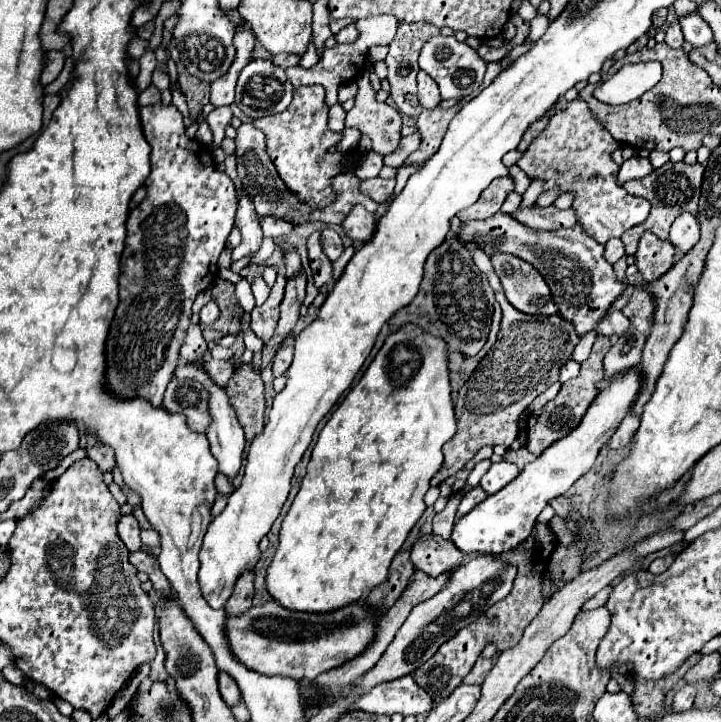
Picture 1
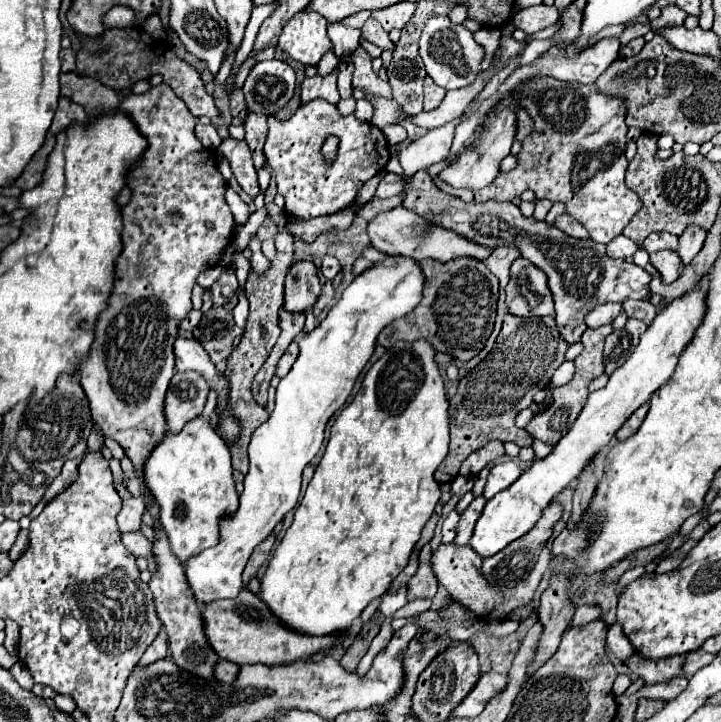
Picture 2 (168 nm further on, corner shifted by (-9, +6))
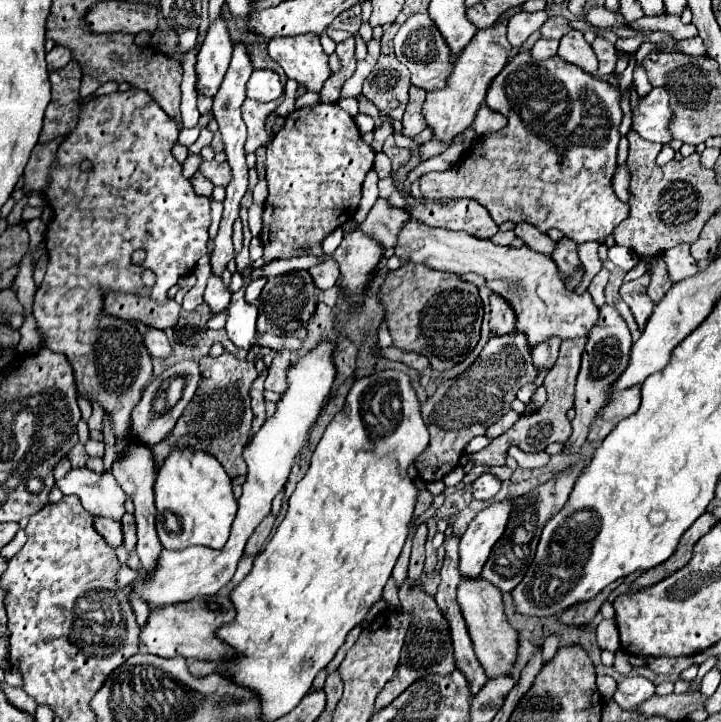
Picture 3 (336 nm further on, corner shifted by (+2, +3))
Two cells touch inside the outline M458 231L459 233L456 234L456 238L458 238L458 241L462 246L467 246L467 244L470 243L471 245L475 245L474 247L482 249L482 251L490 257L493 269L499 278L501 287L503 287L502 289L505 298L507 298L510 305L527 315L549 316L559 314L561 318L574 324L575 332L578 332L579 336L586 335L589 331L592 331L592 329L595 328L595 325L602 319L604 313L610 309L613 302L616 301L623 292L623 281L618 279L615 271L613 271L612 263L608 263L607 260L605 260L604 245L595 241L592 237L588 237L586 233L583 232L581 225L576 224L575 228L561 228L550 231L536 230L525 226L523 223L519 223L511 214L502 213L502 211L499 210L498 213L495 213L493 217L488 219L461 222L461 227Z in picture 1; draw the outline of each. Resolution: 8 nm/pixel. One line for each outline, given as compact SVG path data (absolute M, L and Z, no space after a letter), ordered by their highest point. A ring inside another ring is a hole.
M499 210L488 219L461 222L458 231L456 238L462 246L470 243L490 258L496 253L511 254L533 265L550 288L558 307L557 314L573 323L579 336L592 331L623 292L623 281L613 271L612 263L605 260L604 245L588 237L581 225L550 231L536 230Z
M496 253L490 258L510 305L527 315L556 315L550 288L539 271L511 254Z

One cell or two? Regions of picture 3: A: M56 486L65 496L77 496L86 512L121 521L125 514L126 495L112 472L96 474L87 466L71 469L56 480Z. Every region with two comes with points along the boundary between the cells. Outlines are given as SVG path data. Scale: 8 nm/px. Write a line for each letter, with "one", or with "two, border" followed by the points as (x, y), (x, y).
A: one

